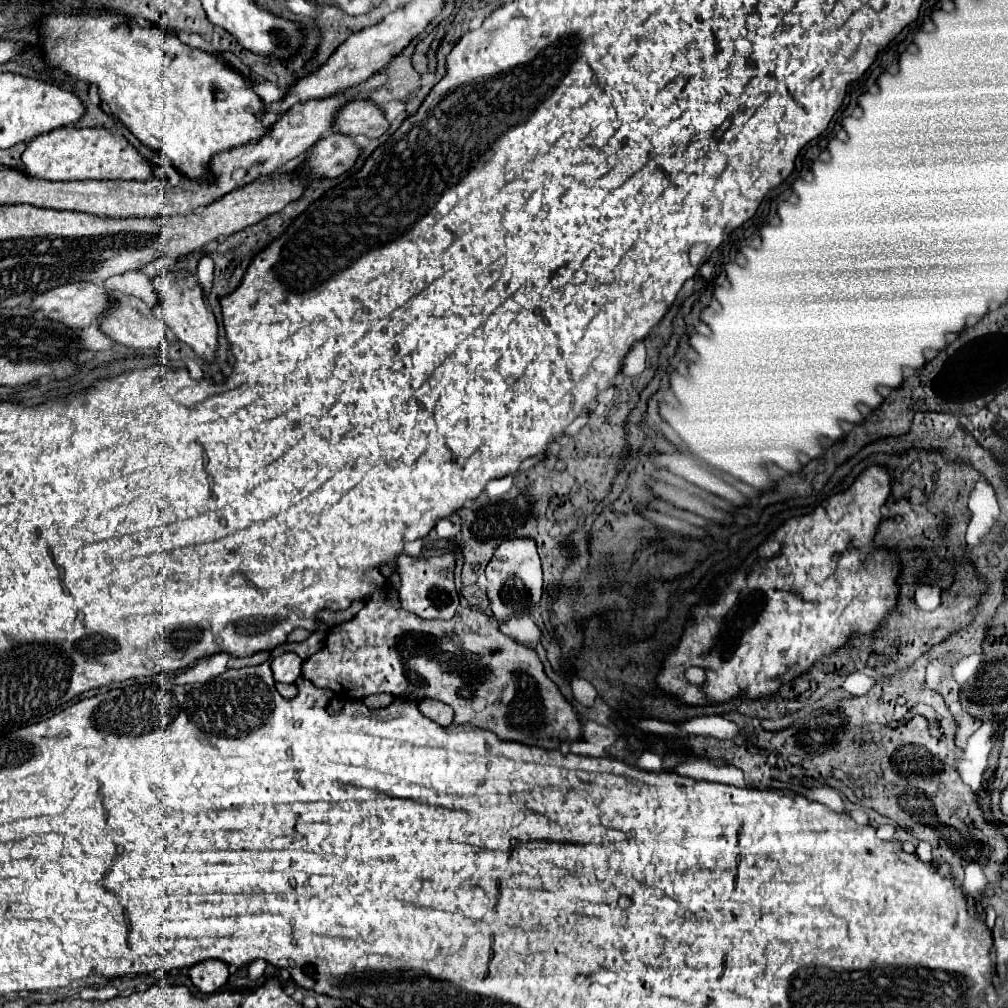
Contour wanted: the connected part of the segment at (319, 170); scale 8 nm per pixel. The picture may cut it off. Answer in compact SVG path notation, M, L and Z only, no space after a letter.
M333 132L331 136L325 136L319 142L319 148L309 152L305 160L311 160L311 176L337 178L355 166L359 154L361 148L349 136Z

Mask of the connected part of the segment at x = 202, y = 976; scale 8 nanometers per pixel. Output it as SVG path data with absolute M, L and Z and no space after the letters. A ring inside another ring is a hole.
M205 960L189 968L189 978L199 992L213 994L227 982L229 966L221 960Z

